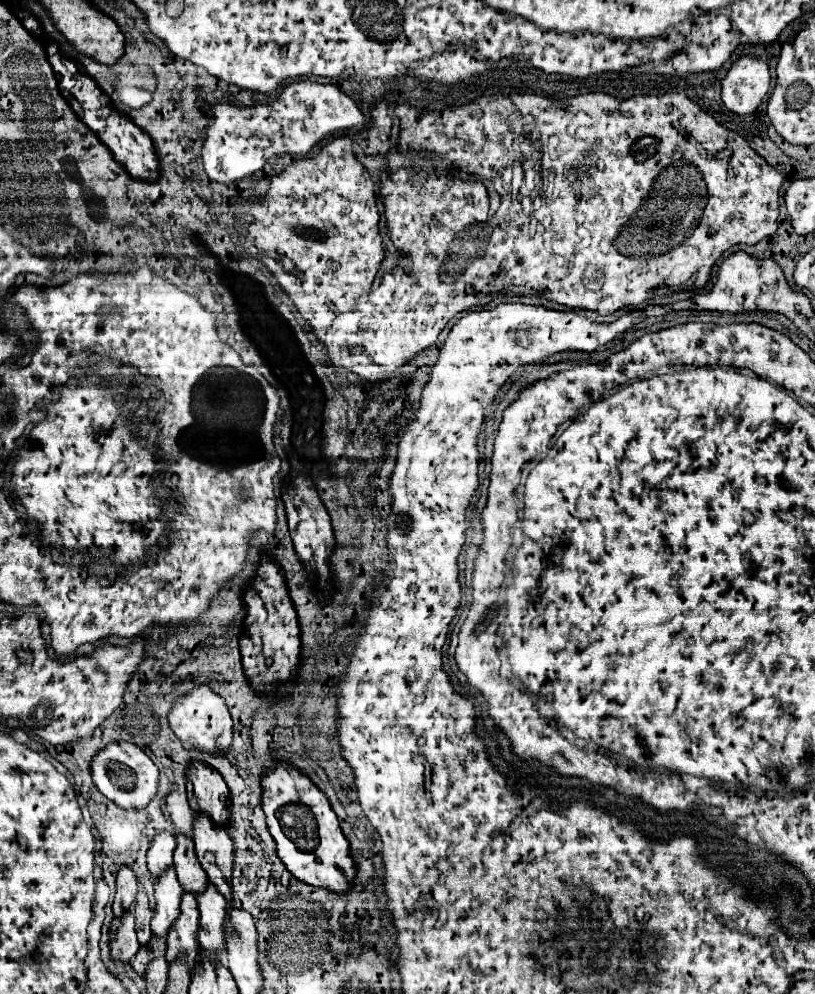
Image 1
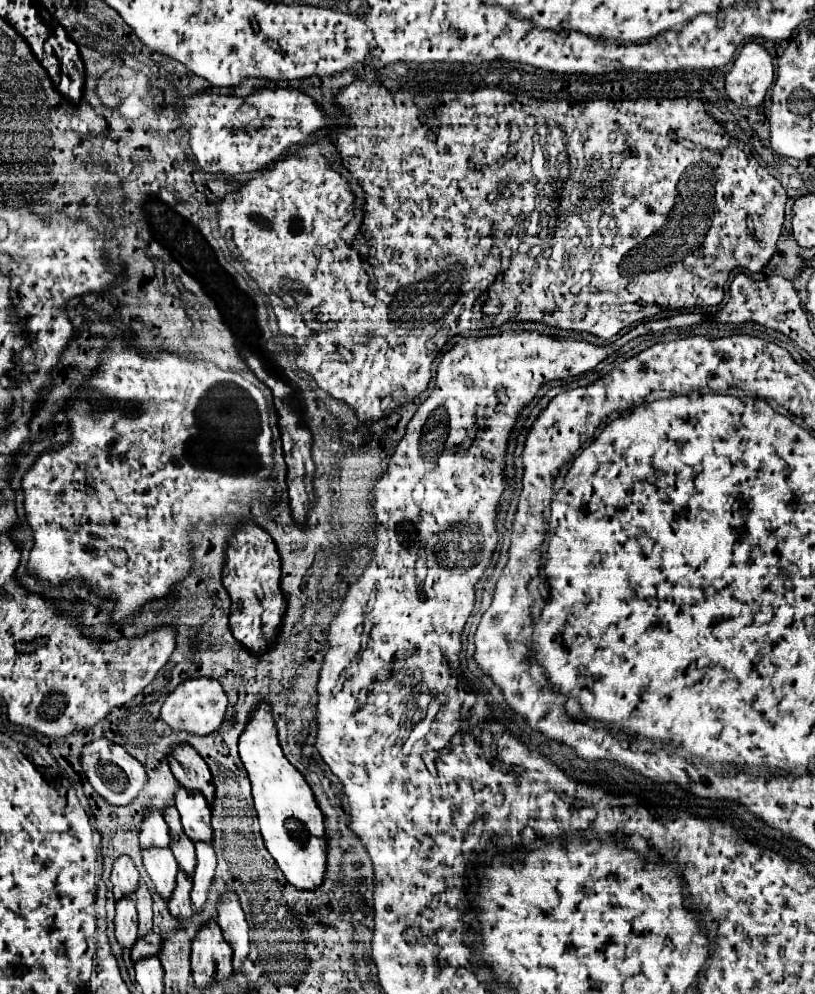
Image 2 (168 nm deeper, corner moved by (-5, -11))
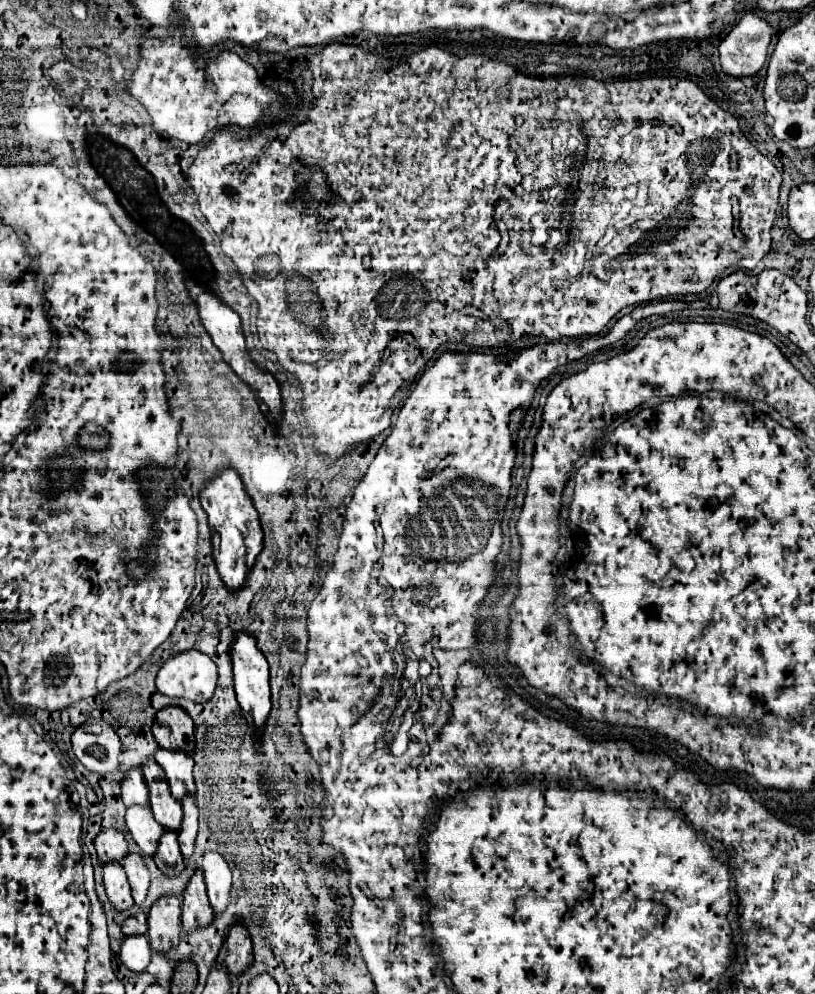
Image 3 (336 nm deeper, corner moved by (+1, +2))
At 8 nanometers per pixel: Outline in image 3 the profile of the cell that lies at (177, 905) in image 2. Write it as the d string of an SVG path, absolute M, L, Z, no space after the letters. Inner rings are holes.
M165 830L163 832L161 842L157 846L157 854L153 856L153 860L159 866L159 870L167 876L175 876L183 870L183 854L179 850L175 830Z

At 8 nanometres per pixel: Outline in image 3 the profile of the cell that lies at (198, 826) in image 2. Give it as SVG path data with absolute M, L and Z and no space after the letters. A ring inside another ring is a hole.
M157 748L155 760L165 770L171 794L181 800L185 794L195 794L193 782L193 758L181 750Z

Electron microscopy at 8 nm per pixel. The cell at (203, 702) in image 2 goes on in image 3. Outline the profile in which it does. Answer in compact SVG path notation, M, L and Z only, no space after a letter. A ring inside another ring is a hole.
M199 650L171 656L157 672L157 688L171 698L207 702L217 686L217 666Z

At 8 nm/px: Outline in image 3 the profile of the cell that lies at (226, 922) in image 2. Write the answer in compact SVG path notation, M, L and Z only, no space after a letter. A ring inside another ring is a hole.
M207 850L203 854L201 870L203 870L203 876L205 876L209 902L215 910L215 914L221 914L221 910L225 910L227 904L229 904L231 870L229 870L225 858L219 852L213 852L213 850Z

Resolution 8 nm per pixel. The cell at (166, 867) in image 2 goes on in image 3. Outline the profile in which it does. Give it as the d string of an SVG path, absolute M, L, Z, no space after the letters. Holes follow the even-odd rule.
M129 806L127 814L125 814L125 822L127 822L127 828L129 828L133 840L141 848L141 852L153 856L157 850L157 842L163 834L163 826L153 818L151 808Z

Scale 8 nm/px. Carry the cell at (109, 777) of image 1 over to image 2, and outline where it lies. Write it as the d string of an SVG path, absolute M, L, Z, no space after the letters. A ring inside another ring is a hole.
M105 737L95 739L93 743L89 743L83 749L81 765L83 765L83 771L85 771L87 779L89 779L89 783L93 785L93 789L111 805L127 805L127 803L131 803L139 795L139 791L147 785L145 767L135 757L131 757L121 745L111 743Z

